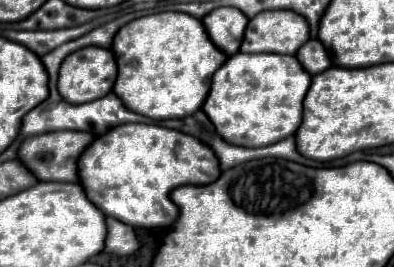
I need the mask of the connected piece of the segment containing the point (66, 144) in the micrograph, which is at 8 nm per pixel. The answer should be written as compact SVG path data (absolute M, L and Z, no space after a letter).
M52 131L46 135L34 135L34 139L26 139L20 143L18 161L24 167L30 167L30 173L36 175L38 181L76 183L78 181L76 159L92 143L92 139L94 139L92 133L82 133L82 131Z

